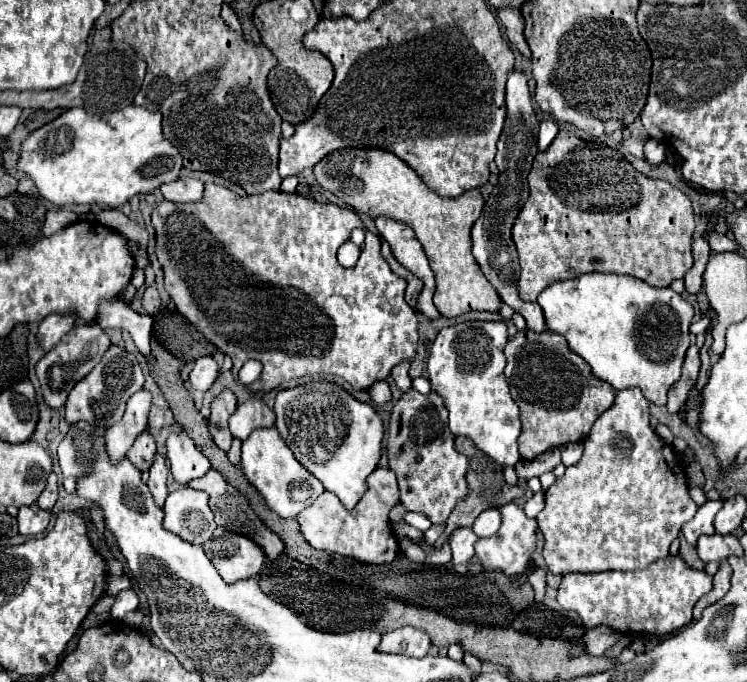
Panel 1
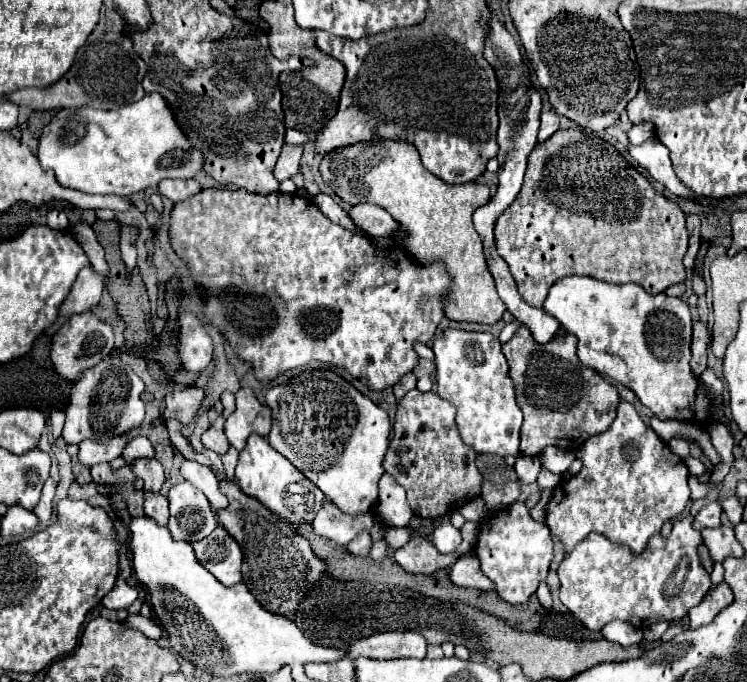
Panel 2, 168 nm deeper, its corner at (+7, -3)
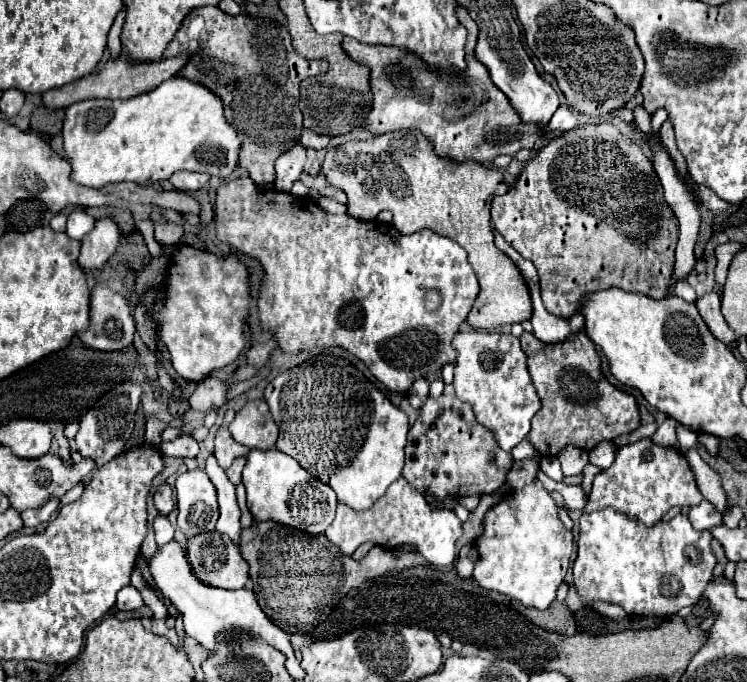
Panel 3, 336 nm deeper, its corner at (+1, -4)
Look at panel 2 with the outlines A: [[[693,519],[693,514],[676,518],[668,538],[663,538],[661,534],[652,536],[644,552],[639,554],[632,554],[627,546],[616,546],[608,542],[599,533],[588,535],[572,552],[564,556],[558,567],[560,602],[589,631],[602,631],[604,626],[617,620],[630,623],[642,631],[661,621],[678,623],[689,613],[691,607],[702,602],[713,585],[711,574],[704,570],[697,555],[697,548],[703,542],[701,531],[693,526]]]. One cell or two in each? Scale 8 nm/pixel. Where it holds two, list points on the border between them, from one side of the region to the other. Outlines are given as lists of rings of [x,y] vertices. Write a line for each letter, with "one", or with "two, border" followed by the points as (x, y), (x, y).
A: one

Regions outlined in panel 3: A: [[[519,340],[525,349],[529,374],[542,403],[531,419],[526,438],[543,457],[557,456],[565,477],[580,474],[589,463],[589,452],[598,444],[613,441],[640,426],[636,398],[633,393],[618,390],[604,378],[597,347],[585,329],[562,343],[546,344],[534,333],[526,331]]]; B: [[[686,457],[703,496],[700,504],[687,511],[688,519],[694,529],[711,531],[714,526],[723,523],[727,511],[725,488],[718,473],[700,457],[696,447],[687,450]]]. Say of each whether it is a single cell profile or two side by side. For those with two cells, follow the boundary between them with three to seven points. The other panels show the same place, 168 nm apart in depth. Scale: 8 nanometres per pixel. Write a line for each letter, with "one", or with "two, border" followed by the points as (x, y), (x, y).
A: two, border (588, 452), (580, 447), (569, 444), (556, 455)
B: two, border (703, 500), (707, 499), (723, 515)

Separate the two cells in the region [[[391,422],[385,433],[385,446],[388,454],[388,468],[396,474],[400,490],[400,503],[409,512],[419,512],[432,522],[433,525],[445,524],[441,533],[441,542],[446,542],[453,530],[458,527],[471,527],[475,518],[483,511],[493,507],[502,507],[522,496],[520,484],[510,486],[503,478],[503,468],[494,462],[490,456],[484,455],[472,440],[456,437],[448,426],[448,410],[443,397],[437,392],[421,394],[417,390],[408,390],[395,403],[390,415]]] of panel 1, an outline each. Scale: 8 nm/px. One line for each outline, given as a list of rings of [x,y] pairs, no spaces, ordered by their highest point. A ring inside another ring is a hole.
[[[408,390],[395,403],[391,422],[385,433],[388,468],[396,474],[400,490],[400,503],[409,512],[419,512],[432,522],[442,525],[457,503],[470,496],[466,480],[469,460],[455,449],[456,436],[448,426],[448,410],[443,397],[437,392],[421,394]]]
[[[456,437],[455,449],[458,449],[460,453],[465,454],[469,460],[466,480],[468,485],[470,485],[470,496],[468,496],[466,500],[457,503],[454,512],[451,512],[451,515],[448,516],[445,523],[446,528],[443,529],[441,538],[439,538],[441,542],[448,541],[447,536],[450,536],[451,532],[458,527],[471,527],[475,518],[478,518],[483,511],[493,507],[502,507],[505,504],[508,504],[508,502],[518,498],[518,496],[522,496],[523,492],[520,484],[510,486],[505,482],[505,478],[503,478],[504,466],[494,462],[490,456],[484,455],[484,452],[481,452],[481,449],[477,448],[472,440],[465,439],[464,437]]]

